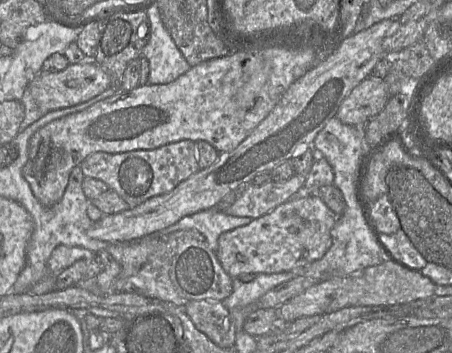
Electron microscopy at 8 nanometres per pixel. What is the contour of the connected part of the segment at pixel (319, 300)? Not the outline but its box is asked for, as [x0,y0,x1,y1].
[277,259,435,323]

